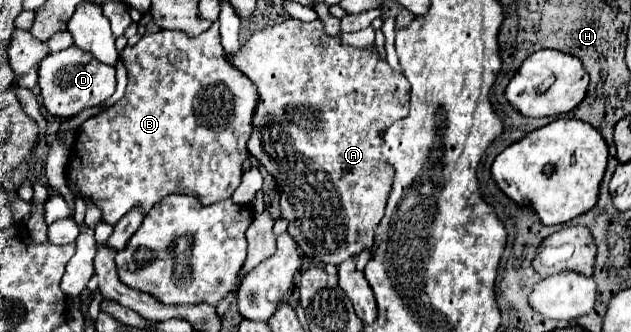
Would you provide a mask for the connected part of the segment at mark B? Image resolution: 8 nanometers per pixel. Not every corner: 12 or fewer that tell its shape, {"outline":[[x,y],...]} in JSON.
{"outline":[[143,35],[65,171],[109,225],[241,183],[257,91],[199,37]]}

